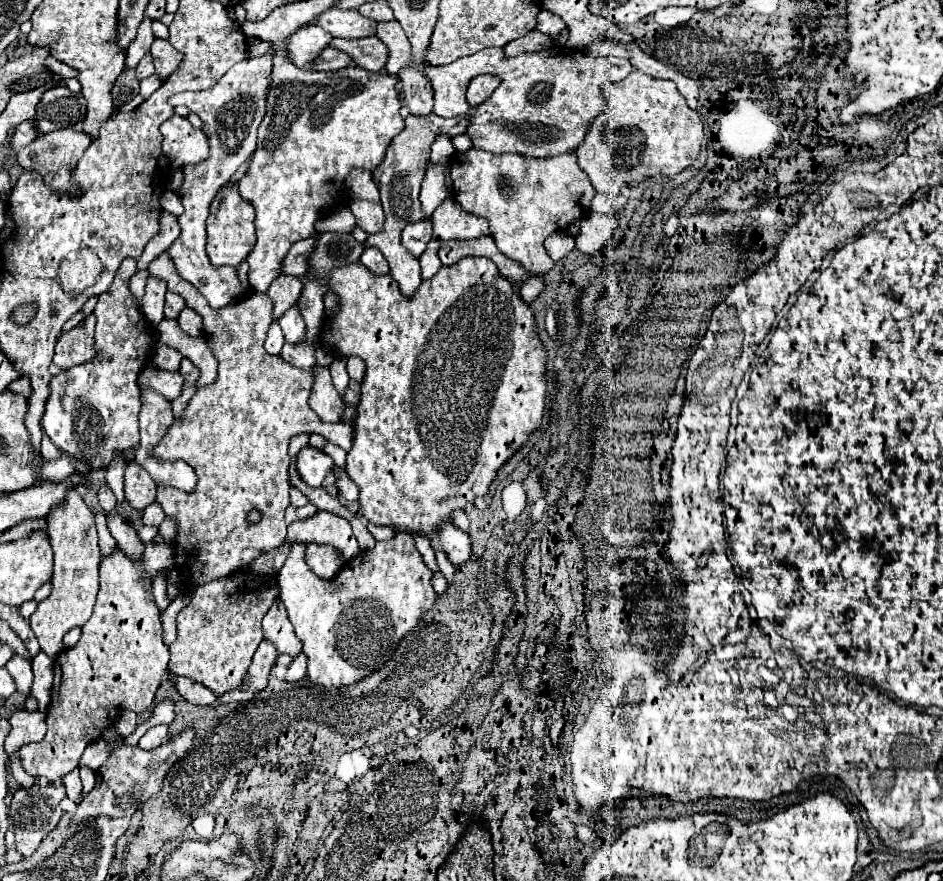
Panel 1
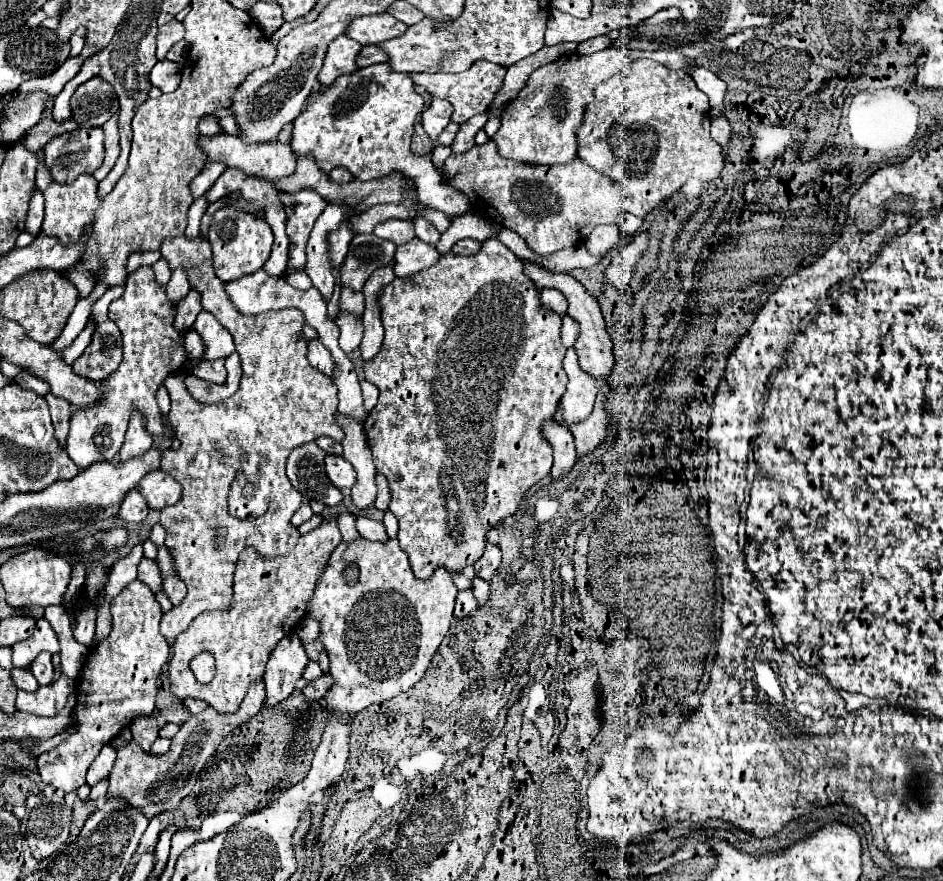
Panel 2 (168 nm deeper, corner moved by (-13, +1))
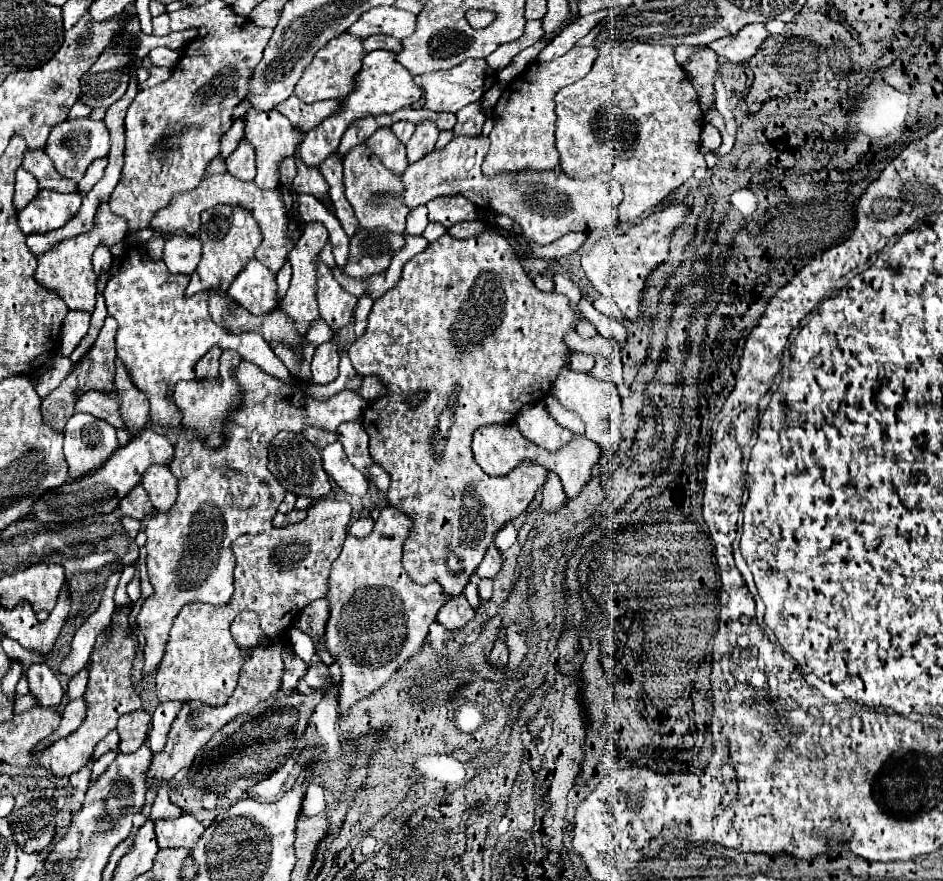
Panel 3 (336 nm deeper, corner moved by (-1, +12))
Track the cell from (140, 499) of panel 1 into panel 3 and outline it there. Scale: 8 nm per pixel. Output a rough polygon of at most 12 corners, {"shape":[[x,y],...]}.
{"shape":[[149,466],[141,486],[153,506],[167,512],[177,482],[167,466]]}

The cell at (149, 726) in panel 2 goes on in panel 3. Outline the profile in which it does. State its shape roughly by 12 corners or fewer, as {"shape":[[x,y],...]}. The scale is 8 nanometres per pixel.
{"shape":[[145,710],[119,718],[119,752],[135,752],[145,742],[151,716]]}

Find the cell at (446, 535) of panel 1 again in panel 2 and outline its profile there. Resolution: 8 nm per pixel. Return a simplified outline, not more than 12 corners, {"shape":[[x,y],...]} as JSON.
{"shape":[[487,543],[485,555],[473,567],[477,577],[491,581],[501,565],[501,549]]}

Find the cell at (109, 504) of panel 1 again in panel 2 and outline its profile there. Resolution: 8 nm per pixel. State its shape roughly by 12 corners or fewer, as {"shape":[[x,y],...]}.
{"shape":[[133,489],[125,495],[119,517],[143,523],[149,515],[145,497]]}

